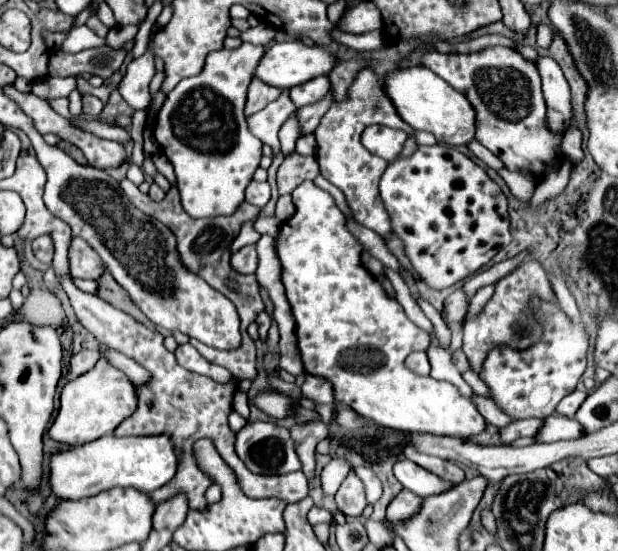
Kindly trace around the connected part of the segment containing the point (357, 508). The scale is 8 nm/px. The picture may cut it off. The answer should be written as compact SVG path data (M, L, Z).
M351 471L342 482L334 498L339 510L344 512L344 516L360 516L362 514L362 510L366 506L364 486L354 471Z

